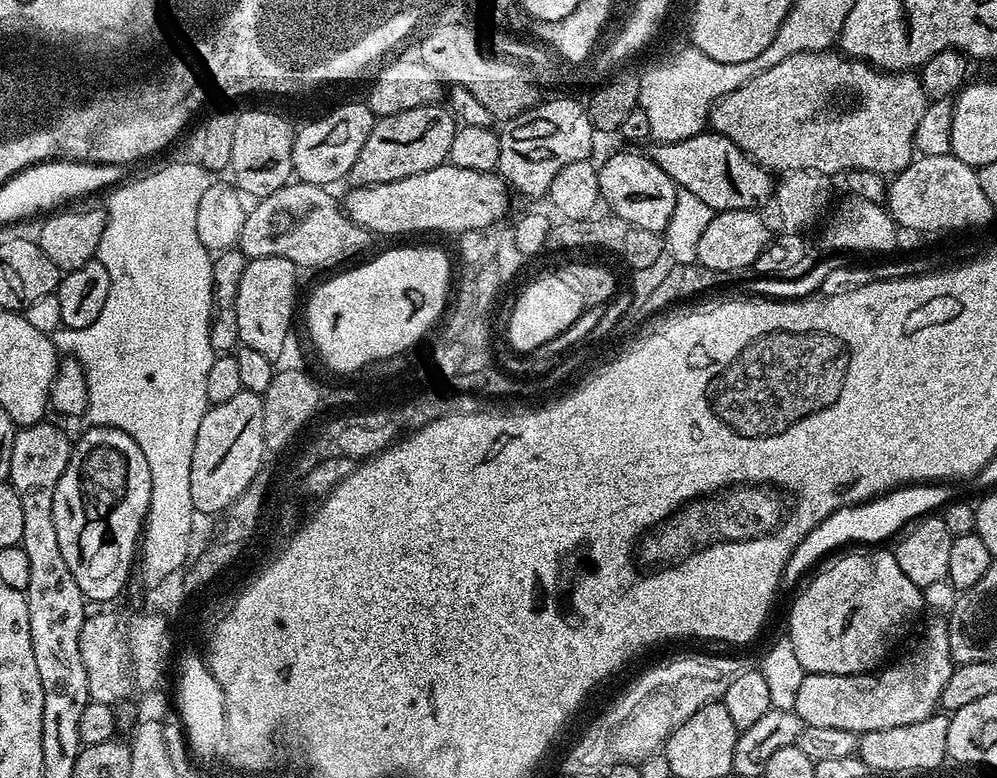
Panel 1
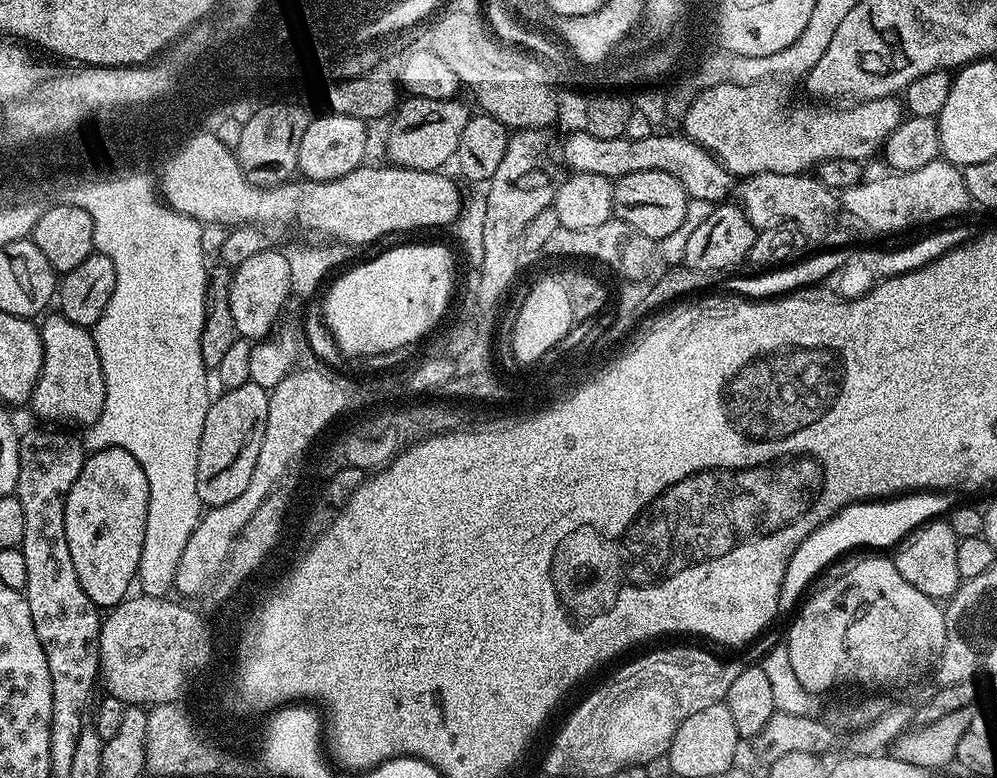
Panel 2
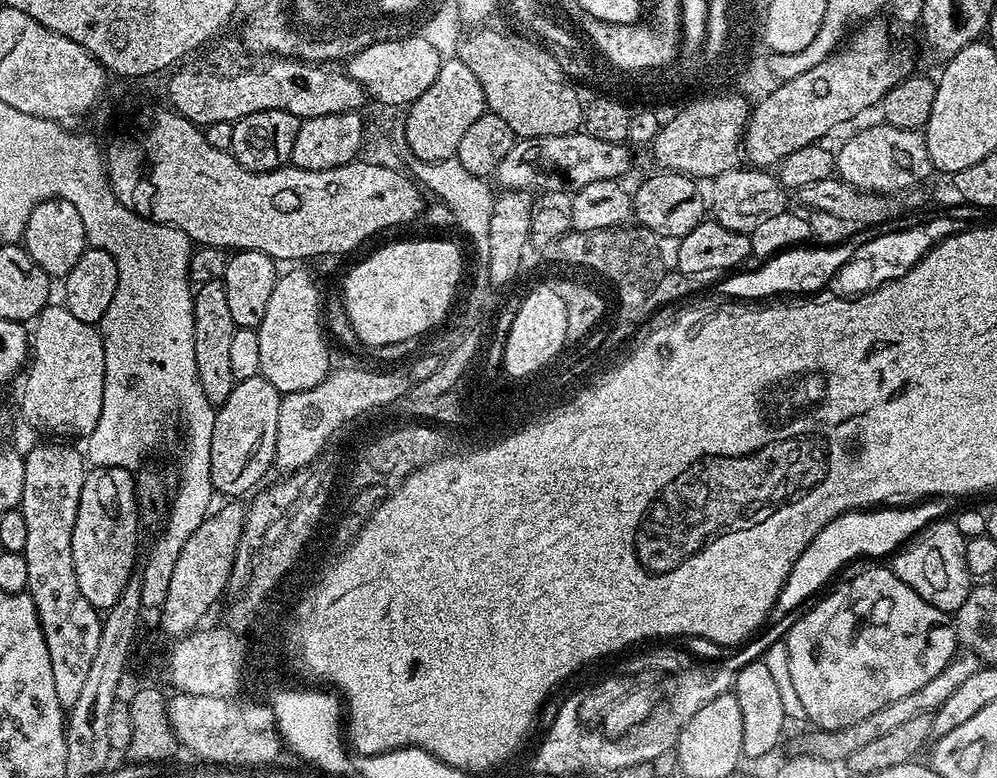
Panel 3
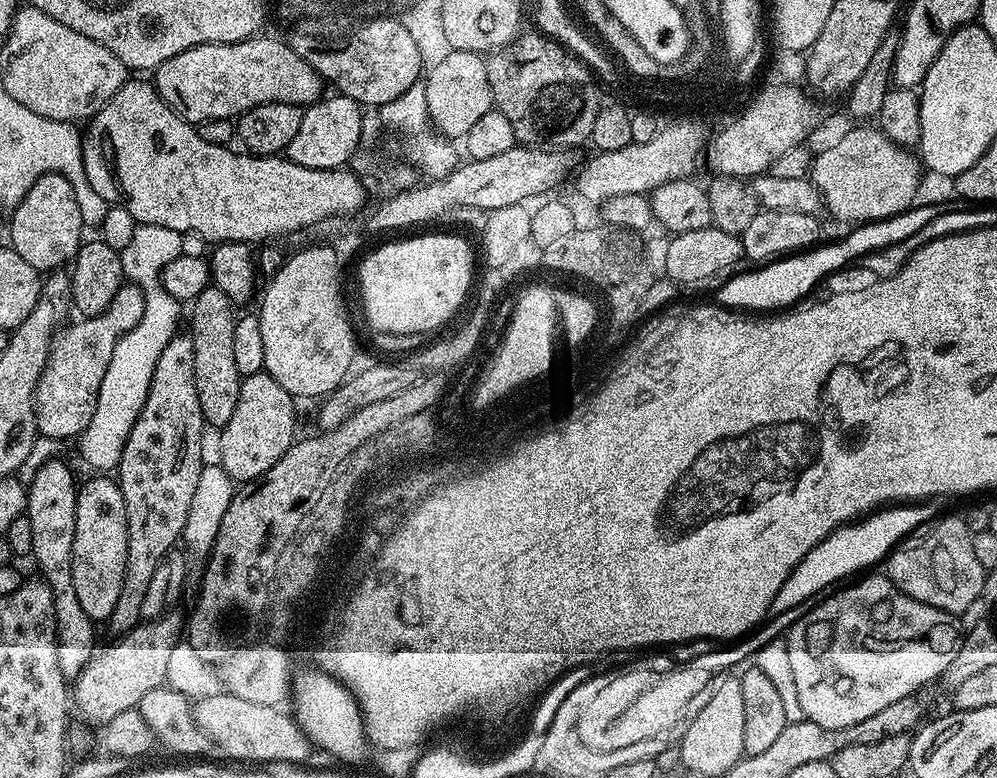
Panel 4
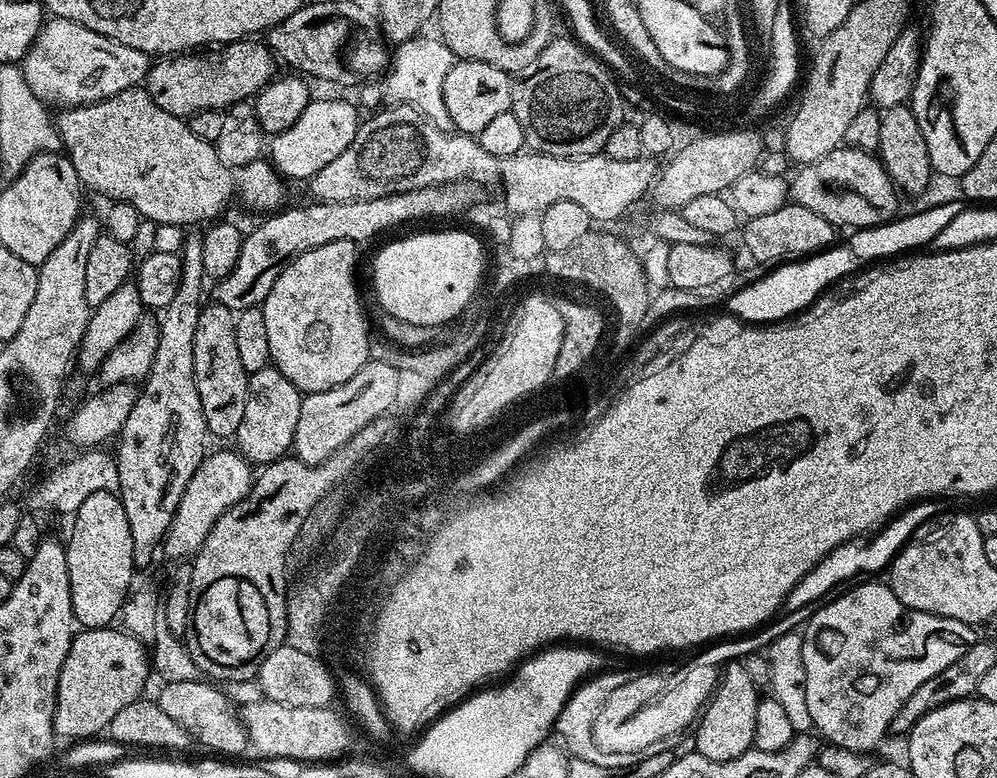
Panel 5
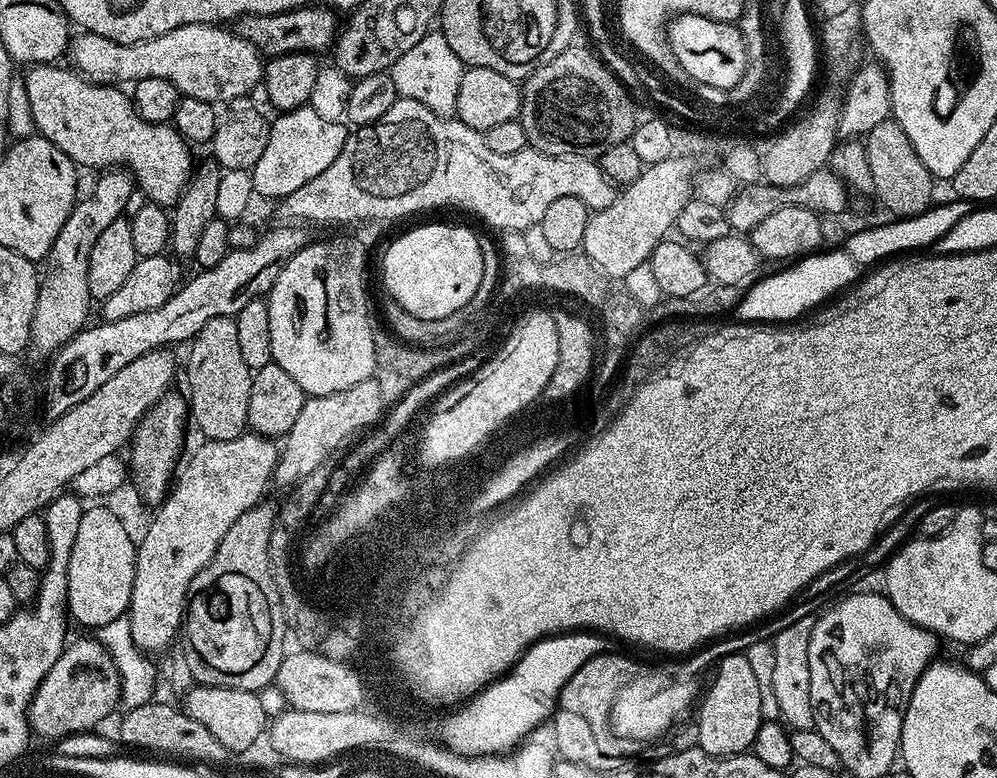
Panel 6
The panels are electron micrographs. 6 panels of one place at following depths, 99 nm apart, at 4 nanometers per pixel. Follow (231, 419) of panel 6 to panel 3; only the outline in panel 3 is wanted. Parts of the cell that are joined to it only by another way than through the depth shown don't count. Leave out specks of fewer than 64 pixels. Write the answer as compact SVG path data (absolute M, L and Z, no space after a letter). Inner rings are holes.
M223 279L211 280L199 285L192 297L194 310L194 366L196 377L202 386L202 394L214 406L230 398L230 390L236 385L234 370L230 370L231 339L236 333L236 323L226 303Z

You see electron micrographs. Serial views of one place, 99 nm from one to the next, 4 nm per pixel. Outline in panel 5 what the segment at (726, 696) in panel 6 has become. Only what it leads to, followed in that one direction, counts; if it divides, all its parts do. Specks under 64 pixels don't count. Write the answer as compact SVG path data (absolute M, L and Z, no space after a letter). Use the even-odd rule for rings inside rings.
M729 663L723 672L724 677L719 677L715 691L704 704L698 716L698 723L695 725L695 728L697 727L696 736L694 735L695 751L714 762L733 760L752 748L754 710L758 699L758 688L750 680L743 663Z

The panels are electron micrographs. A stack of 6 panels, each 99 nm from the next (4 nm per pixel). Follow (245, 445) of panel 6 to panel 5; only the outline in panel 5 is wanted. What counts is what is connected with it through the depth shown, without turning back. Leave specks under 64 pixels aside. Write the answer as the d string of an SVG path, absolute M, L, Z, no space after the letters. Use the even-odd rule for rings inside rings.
M216 452L205 455L204 461L194 470L194 478L186 486L182 494L182 502L178 502L178 510L174 514L174 522L170 522L170 530L164 535L162 552L173 562L183 561L196 555L202 542L206 542L206 534L214 526L214 522L230 506L234 506L252 489L254 479L253 465L249 464L239 452Z

